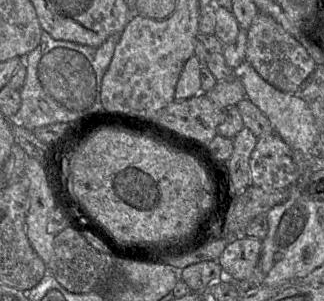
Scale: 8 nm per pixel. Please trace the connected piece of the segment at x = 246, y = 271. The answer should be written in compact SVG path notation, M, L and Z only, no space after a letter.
M247 236L231 239L218 263L235 280L249 280L258 266L262 240Z

